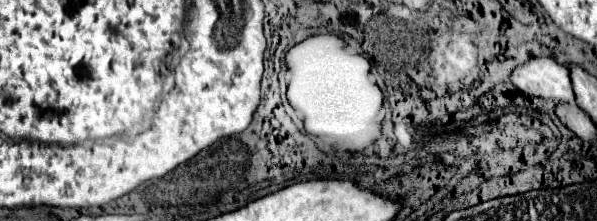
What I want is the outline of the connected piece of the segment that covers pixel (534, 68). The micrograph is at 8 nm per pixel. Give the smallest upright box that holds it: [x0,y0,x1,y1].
[509,56,573,102]

